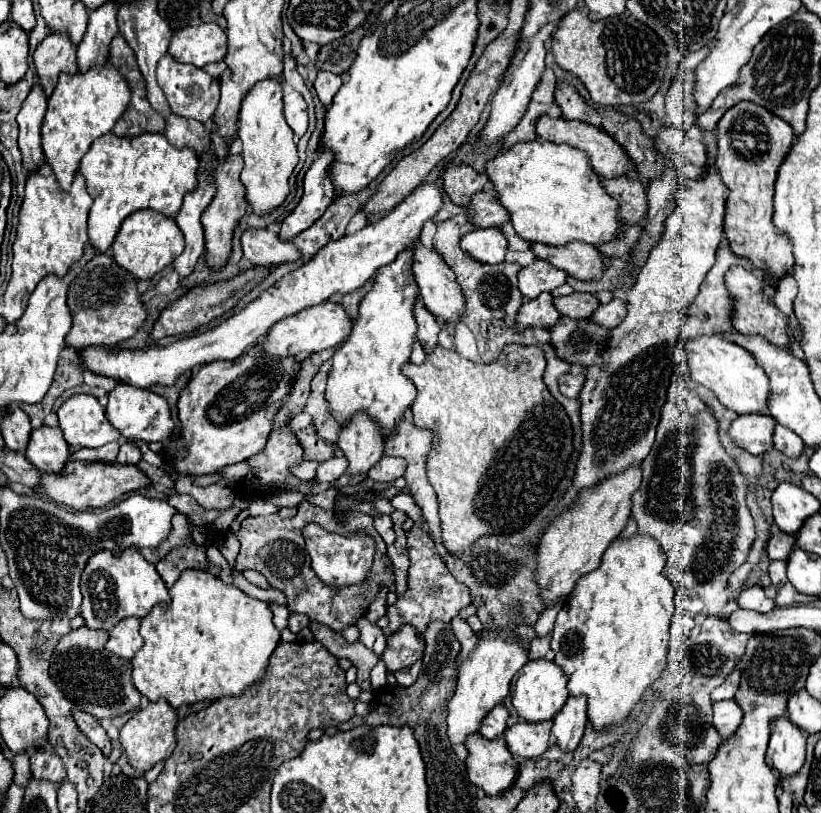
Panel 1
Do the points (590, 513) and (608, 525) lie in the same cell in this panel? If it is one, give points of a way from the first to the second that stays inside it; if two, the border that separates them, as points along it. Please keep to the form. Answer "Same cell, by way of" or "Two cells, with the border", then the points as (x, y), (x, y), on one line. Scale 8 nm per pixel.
Same cell, by way of (598, 524)

